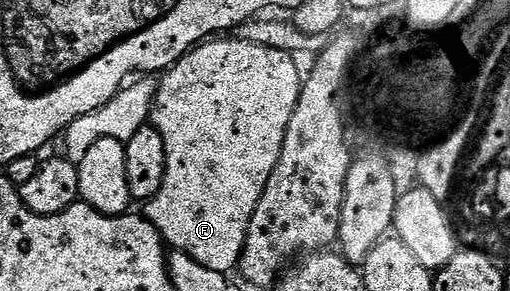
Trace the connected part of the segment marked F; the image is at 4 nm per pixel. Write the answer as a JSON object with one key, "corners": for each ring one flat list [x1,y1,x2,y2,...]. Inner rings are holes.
{"corners":[[222,36,217,40,207,40,188,51,175,66,171,66,161,75,158,82,158,94,154,98,152,111,152,124,160,132,160,136,164,136,166,175,160,192,156,192,156,196,152,196,149,202,145,203,144,217,159,230,162,234,162,241,167,247,192,256,192,260,196,260,198,264,204,264,204,268,212,268,212,272,229,275,237,271,242,261,242,253,246,251,246,237,248,228,252,224,252,212,256,212,256,204,260,204,260,196,264,196,264,188,280,160,280,152,284,148,284,136,288,132,292,112,302,94,304,74,303,71,298,71,298,66,294,61,296,61,295,55,284,52,280,48,252,44,240,40,237,36]]}

